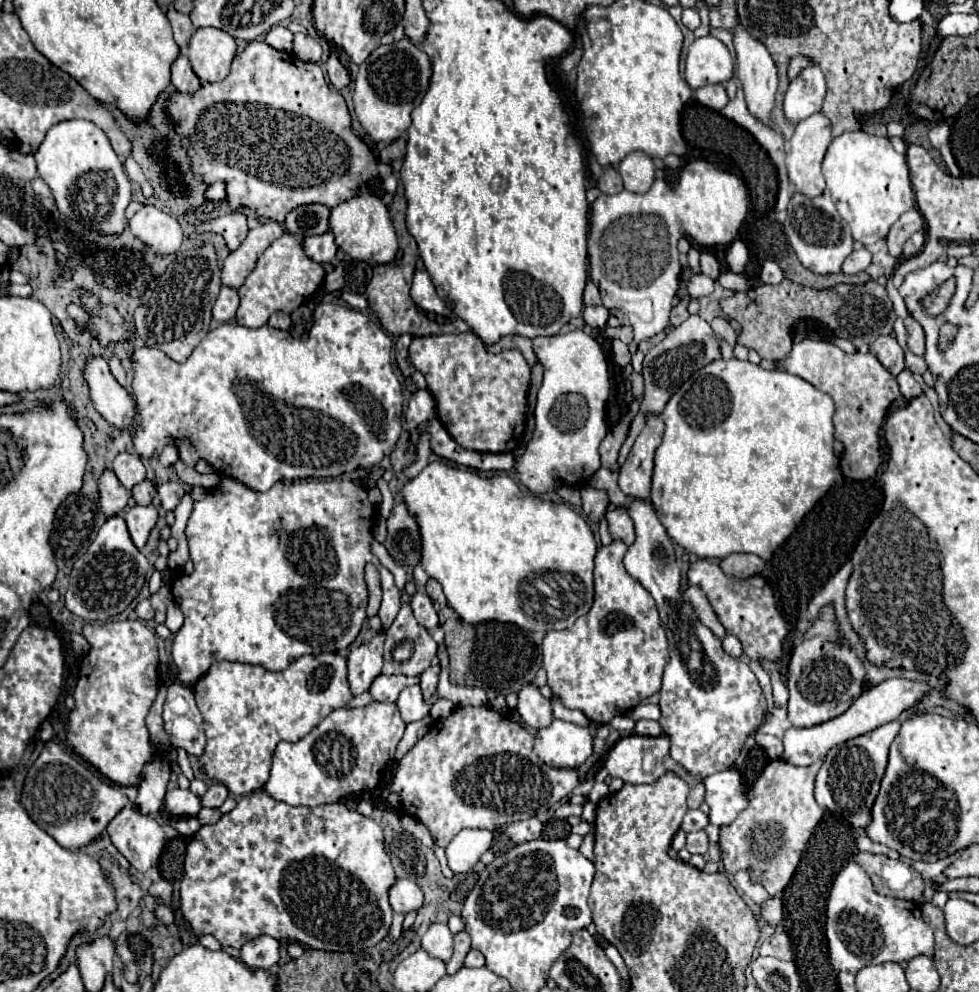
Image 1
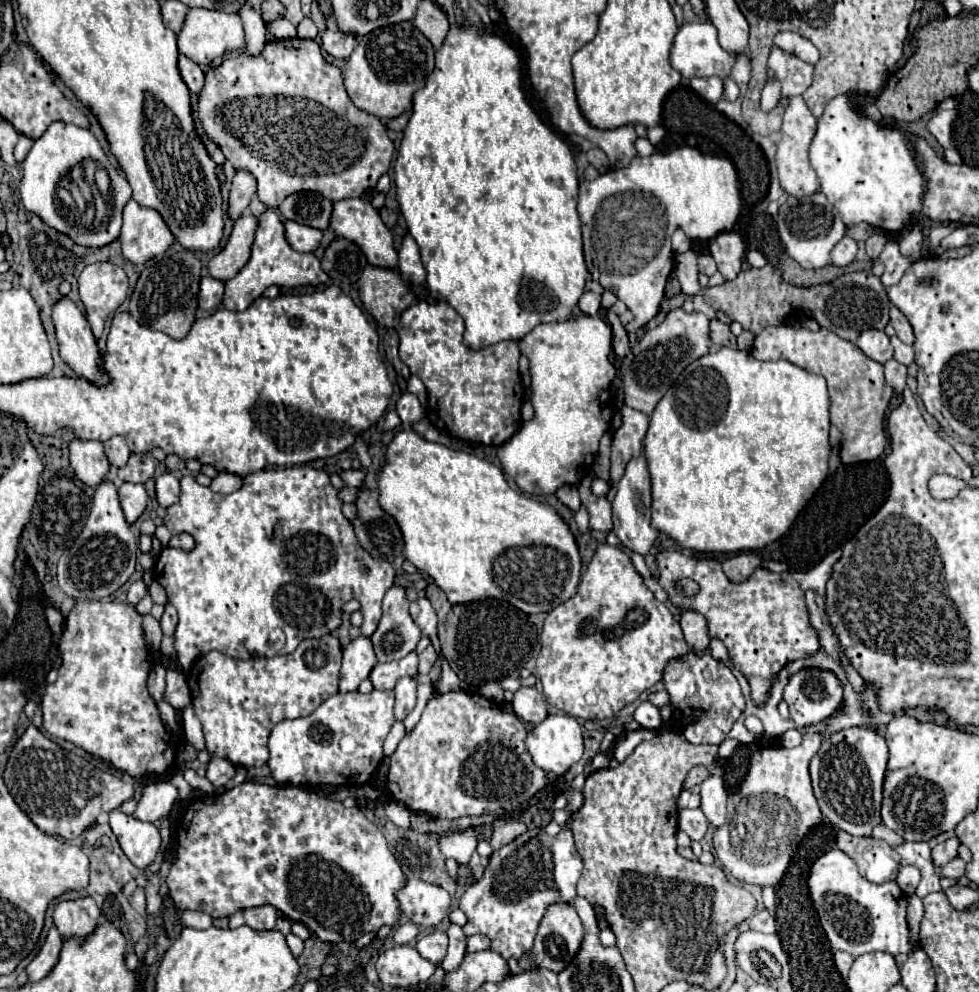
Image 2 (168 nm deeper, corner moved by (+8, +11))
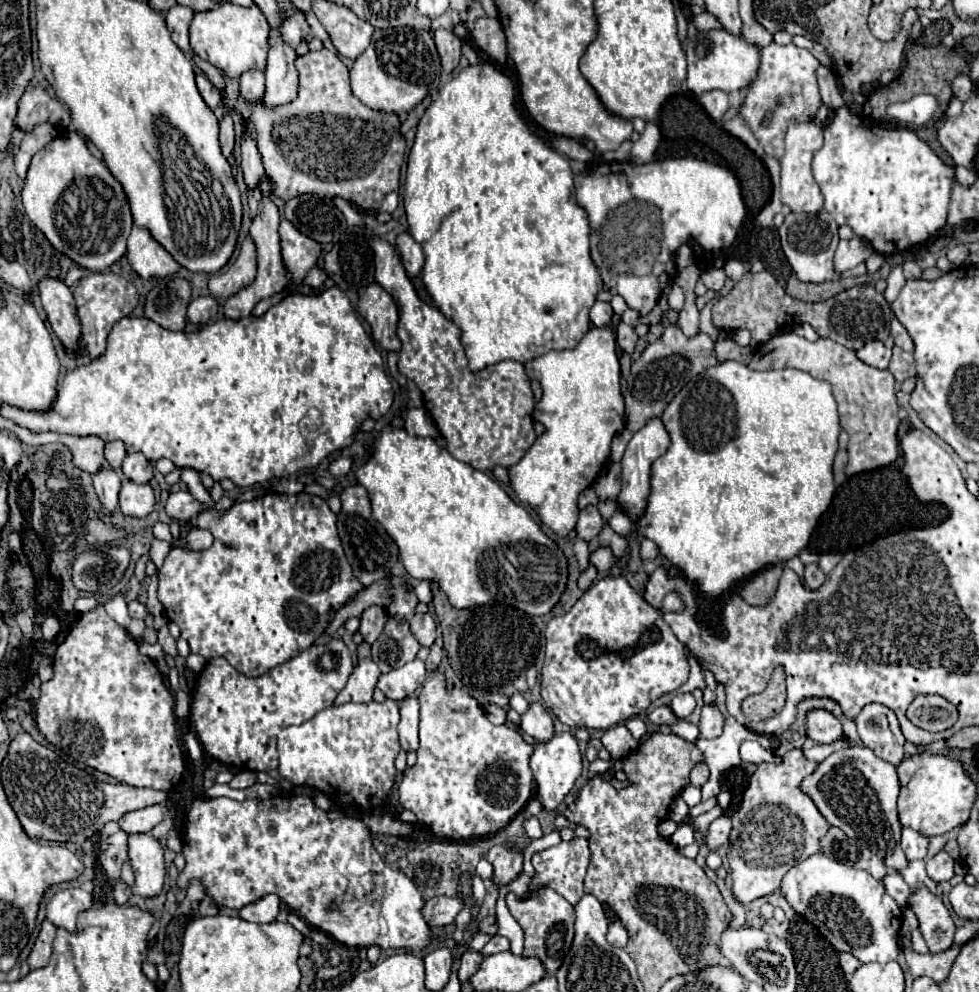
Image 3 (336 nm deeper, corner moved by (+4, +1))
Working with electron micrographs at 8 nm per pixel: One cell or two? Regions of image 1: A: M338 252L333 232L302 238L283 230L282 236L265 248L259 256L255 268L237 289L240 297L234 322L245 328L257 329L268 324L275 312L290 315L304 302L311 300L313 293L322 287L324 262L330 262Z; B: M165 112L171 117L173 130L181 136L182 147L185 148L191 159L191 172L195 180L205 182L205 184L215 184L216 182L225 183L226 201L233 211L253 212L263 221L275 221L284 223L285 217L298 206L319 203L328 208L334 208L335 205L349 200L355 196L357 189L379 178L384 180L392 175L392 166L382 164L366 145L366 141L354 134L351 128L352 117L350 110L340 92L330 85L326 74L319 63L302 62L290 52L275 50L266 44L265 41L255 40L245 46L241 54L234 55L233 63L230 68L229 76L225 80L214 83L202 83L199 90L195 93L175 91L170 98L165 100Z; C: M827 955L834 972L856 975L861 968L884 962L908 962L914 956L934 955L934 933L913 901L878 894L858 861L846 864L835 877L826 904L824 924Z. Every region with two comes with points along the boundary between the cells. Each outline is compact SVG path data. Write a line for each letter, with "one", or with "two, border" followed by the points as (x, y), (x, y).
A: two, border (302, 240), (302, 250), (311, 259), (320, 264)
B: one
C: one

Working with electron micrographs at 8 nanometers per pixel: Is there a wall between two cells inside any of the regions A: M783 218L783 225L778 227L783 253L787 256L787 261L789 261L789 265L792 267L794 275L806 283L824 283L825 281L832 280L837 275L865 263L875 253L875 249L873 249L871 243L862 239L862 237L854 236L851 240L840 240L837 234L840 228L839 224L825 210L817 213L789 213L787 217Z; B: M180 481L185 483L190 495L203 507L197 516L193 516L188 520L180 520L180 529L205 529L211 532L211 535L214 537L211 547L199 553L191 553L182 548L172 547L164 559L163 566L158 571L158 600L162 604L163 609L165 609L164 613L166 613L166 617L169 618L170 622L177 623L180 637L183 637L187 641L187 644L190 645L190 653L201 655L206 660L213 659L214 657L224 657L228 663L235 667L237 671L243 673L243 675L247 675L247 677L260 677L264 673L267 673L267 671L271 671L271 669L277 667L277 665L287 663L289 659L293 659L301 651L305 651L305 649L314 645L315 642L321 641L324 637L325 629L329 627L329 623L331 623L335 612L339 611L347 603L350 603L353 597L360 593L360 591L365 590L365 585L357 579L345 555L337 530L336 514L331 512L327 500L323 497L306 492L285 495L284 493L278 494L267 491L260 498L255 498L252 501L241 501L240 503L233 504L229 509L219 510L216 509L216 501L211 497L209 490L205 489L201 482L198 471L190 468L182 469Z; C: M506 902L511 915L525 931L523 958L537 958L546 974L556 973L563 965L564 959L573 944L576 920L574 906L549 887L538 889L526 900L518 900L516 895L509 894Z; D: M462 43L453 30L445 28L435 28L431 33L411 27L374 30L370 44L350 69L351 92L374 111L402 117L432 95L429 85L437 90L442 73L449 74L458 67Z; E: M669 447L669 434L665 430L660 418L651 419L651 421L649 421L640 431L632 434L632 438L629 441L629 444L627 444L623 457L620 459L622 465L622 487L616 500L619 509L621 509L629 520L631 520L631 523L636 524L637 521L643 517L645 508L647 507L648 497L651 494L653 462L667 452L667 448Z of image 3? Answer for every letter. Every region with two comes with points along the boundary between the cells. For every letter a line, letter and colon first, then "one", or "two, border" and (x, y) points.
A: two, border (840, 240), (833, 254), (833, 269), (837, 274)
B: one
C: one
D: two, border (432, 32), (432, 41), (443, 72)
E: one

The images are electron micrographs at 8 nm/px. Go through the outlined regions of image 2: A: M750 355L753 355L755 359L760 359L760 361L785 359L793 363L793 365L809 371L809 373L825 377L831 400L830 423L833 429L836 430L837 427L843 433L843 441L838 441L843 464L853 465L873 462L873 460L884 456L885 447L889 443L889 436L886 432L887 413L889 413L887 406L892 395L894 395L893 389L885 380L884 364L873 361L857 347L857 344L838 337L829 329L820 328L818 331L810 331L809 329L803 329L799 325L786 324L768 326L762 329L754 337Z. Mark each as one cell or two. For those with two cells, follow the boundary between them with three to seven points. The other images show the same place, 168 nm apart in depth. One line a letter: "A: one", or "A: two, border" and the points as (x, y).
A: one

